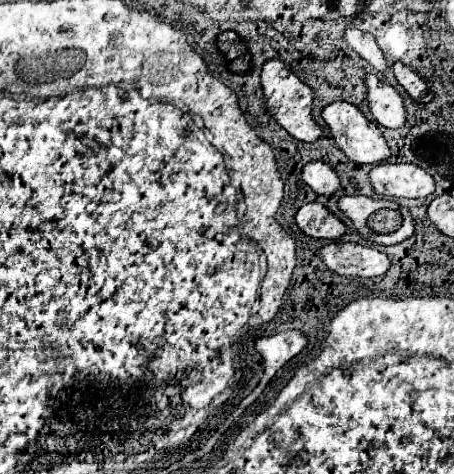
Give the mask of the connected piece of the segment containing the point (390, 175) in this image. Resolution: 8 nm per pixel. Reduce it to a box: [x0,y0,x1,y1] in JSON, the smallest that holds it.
[368,164,434,198]

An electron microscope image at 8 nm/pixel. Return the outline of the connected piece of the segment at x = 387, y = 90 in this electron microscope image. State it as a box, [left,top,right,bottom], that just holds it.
[364,74,406,128]

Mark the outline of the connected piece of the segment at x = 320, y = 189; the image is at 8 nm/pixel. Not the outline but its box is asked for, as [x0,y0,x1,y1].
[302,162,340,196]

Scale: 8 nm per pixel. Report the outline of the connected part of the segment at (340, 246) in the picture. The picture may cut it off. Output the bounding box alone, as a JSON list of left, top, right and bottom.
[320,242,390,278]

